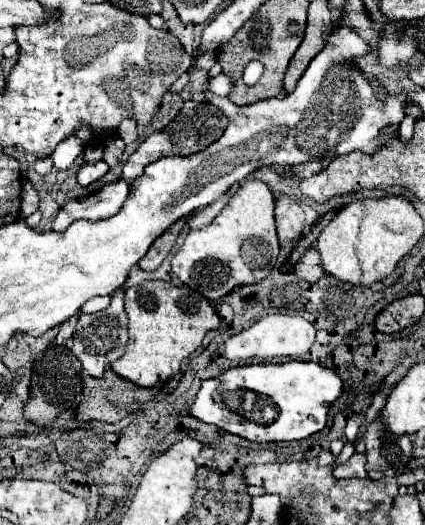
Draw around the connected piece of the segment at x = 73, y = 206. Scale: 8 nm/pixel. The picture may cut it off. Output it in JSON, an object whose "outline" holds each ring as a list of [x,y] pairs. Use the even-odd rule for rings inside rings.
{"outline":[[[119,179],[115,183],[105,185],[101,191],[91,193],[85,199],[67,201],[53,219],[53,231],[65,231],[75,219],[89,219],[89,221],[107,219],[123,207],[127,195],[129,195],[129,183]]]}

